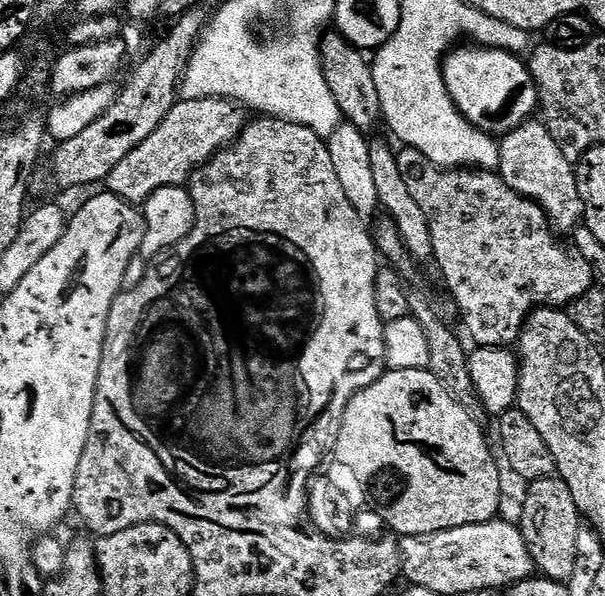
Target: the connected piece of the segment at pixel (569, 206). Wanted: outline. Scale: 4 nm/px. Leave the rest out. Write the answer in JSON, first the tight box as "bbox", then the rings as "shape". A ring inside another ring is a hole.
{"bbox":[497,119,583,229],"shape":[[[532,119],[506,134],[499,141],[500,165],[497,170],[503,182],[522,197],[528,197],[543,208],[550,228],[571,229],[580,224],[583,216],[583,200],[577,187],[575,165],[557,147],[557,139],[548,131],[542,120]]]}

